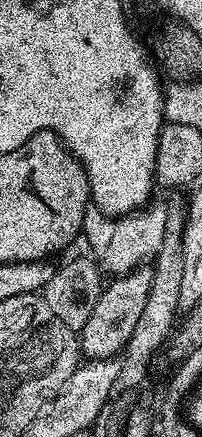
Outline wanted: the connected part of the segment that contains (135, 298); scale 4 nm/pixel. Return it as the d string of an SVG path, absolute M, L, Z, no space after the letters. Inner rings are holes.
M146 263L137 266L127 274L114 276L104 286L99 295L99 303L87 318L87 323L79 331L79 349L90 361L108 361L116 358L124 350L126 343L135 332L139 323L139 314L147 303L147 295L151 295L152 264Z

